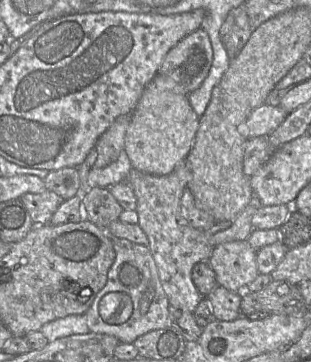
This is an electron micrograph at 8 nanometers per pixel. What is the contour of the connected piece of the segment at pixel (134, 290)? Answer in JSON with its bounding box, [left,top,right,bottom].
[85,238,170,343]

